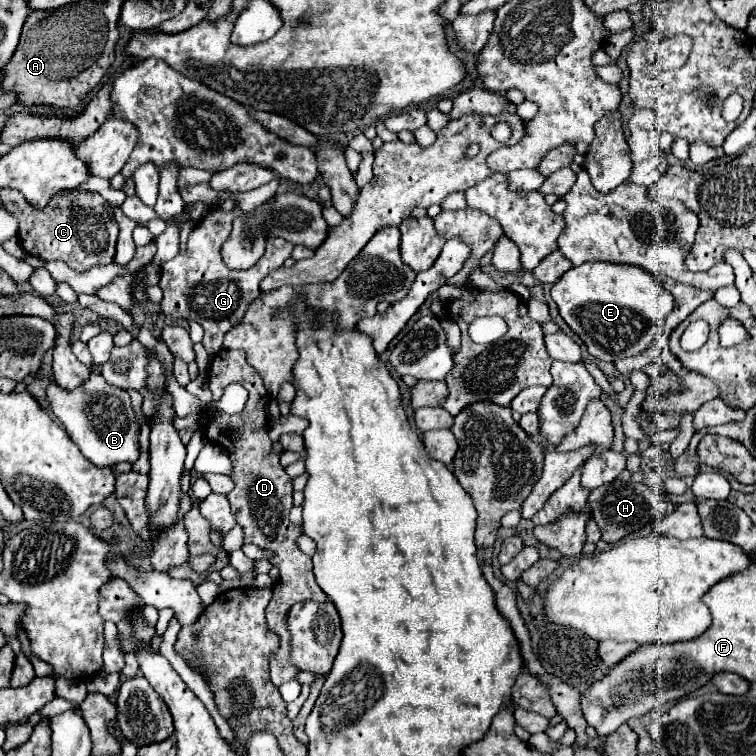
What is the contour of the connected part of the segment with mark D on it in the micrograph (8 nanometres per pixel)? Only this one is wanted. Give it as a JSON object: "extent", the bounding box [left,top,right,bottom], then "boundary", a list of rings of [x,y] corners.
{"extent":[206,350,328,686],"boundary":[[[220,350],[218,354],[214,354],[214,358],[212,358],[212,362],[210,362],[210,374],[208,374],[208,378],[210,378],[210,390],[212,390],[212,394],[214,394],[216,400],[220,400],[224,388],[226,388],[228,384],[232,384],[232,382],[238,382],[238,384],[242,384],[242,386],[248,390],[246,406],[244,406],[244,410],[242,410],[238,416],[226,416],[226,414],[222,414],[222,412],[206,412],[206,416],[208,416],[206,438],[212,440],[212,442],[220,442],[220,444],[228,450],[228,456],[230,456],[230,460],[232,460],[232,464],[234,464],[232,480],[234,480],[236,486],[234,486],[234,490],[228,494],[228,502],[230,502],[230,506],[232,506],[232,514],[234,514],[238,526],[242,526],[242,530],[244,530],[244,542],[246,542],[246,544],[252,542],[252,544],[258,544],[260,548],[268,548],[268,550],[274,550],[274,552],[276,552],[276,556],[270,558],[270,562],[272,562],[274,566],[278,566],[280,578],[278,578],[278,582],[276,582],[274,588],[272,588],[272,600],[270,600],[266,608],[265,618],[268,620],[268,628],[274,630],[274,632],[280,636],[280,644],[282,644],[282,646],[280,646],[278,654],[274,656],[274,660],[270,662],[270,666],[272,666],[272,668],[270,668],[270,680],[272,680],[276,686],[282,686],[284,682],[296,678],[296,674],[300,672],[300,670],[288,660],[290,640],[292,640],[292,634],[290,634],[288,628],[286,628],[288,610],[290,610],[292,604],[296,604],[296,602],[304,602],[304,600],[326,602],[328,598],[326,598],[326,594],[320,590],[320,586],[318,586],[316,580],[314,580],[314,574],[312,574],[312,558],[308,558],[308,556],[296,546],[296,538],[302,534],[302,528],[300,528],[300,526],[294,526],[294,524],[290,522],[288,516],[280,516],[280,518],[274,516],[274,520],[272,520],[272,510],[290,510],[290,508],[292,508],[292,480],[290,480],[290,476],[284,472],[284,468],[280,466],[278,454],[270,454],[270,452],[268,452],[268,448],[272,446],[272,440],[270,440],[270,436],[268,436],[268,420],[266,420],[266,412],[264,412],[264,410],[266,410],[264,402],[268,402],[268,392],[266,392],[266,388],[264,388],[264,384],[262,384],[260,374],[246,362],[246,352],[240,352],[240,350]]]}

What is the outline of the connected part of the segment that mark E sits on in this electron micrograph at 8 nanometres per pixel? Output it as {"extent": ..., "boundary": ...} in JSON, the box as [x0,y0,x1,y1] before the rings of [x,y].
{"extent":[550,262,674,362],"boundary":[[[588,262],[588,264],[574,266],[568,272],[564,272],[564,276],[560,276],[560,280],[550,290],[550,296],[556,302],[564,322],[582,338],[588,352],[594,358],[604,360],[604,362],[614,362],[618,356],[640,354],[644,348],[648,348],[648,344],[652,344],[656,336],[656,324],[674,310],[672,294],[664,290],[654,280],[654,276],[630,264]]]}

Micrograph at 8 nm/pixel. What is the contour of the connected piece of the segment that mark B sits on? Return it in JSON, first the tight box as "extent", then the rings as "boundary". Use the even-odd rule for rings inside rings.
{"extent":[48,372,140,468],"boundary":[[[92,372],[90,380],[76,390],[64,390],[52,384],[48,390],[48,400],[54,416],[66,426],[70,438],[82,450],[82,454],[96,466],[104,468],[116,462],[136,462],[140,456],[140,424],[132,408],[126,390],[110,386],[100,374]],[[130,418],[130,424],[128,424]]]}

